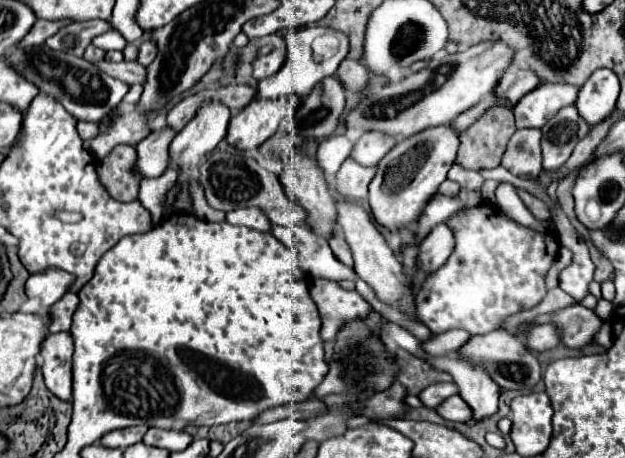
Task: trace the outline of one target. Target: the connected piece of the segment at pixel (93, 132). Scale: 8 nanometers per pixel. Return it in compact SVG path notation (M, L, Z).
M80 121L80 123L78 123L78 133L80 133L82 139L94 139L94 137L100 133L100 129L98 129L98 125L94 125L94 123Z

